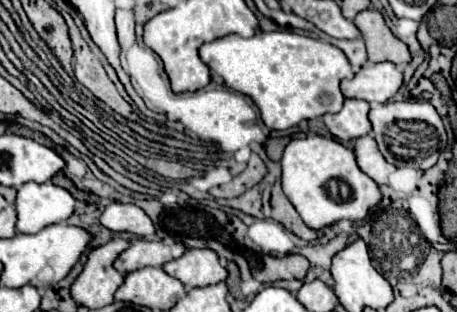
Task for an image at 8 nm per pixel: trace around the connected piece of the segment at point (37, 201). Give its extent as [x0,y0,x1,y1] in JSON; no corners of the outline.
[16,182,76,234]

